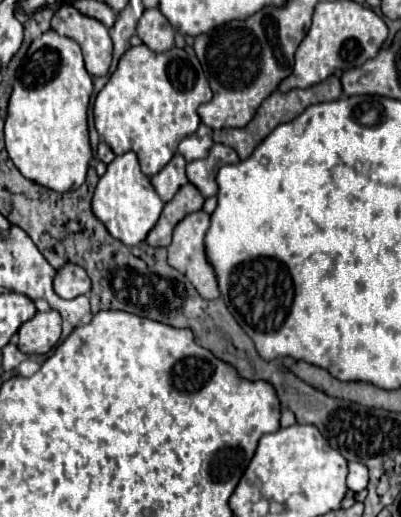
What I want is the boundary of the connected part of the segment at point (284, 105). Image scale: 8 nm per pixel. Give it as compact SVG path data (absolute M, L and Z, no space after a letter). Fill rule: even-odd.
M319 84L319 86L315 86L315 88L307 88L307 90L305 90L305 98L303 98L303 92L301 92L301 90L291 90L291 92L285 92L285 94L279 92L279 90L275 90L267 100L261 102L261 106L259 106L255 118L253 118L247 126L243 126L243 128L223 128L223 130L215 130L213 140L231 146L231 148L239 154L239 158L245 160L245 158L251 156L251 152L259 146L259 142L261 142L273 128L277 128L277 126L283 124L283 122L293 120L293 118L295 118L297 114L301 114L307 106L325 102L325 98L329 98L329 94L325 96L325 88L327 88L325 84Z

